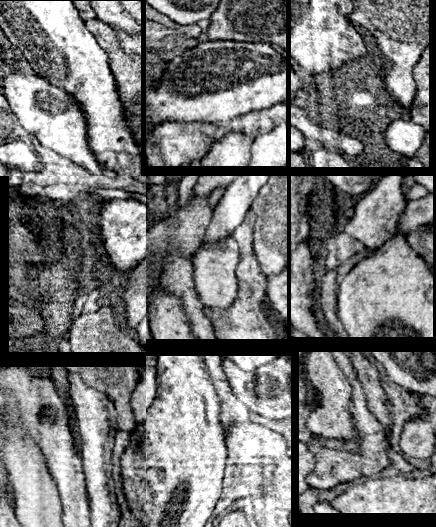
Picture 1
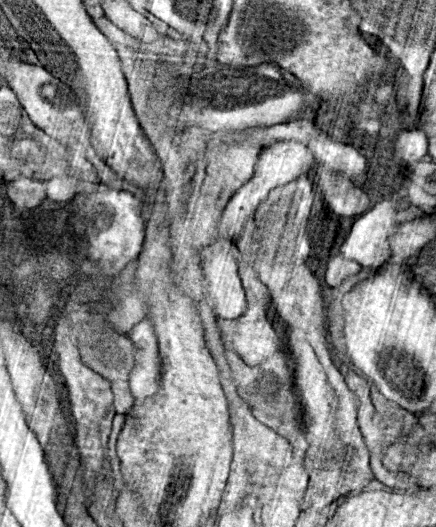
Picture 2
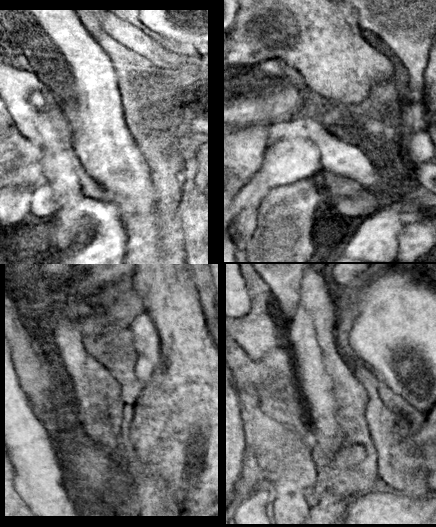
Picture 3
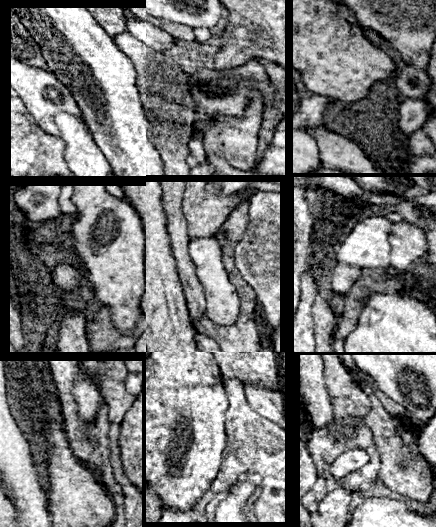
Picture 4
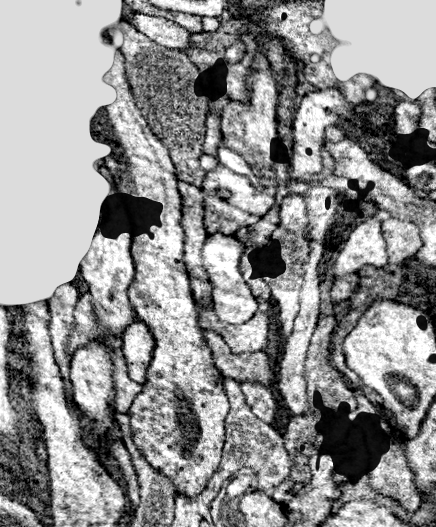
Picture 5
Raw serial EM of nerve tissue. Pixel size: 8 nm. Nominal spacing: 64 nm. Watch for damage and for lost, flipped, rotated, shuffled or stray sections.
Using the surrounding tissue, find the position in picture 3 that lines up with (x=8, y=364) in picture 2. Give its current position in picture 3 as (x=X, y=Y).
(x=13, y=357)

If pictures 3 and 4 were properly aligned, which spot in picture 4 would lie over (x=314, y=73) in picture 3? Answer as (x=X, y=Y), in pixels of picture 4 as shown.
(x=313, y=73)

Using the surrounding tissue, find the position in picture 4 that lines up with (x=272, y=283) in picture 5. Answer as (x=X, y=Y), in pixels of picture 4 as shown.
(x=253, y=281)

